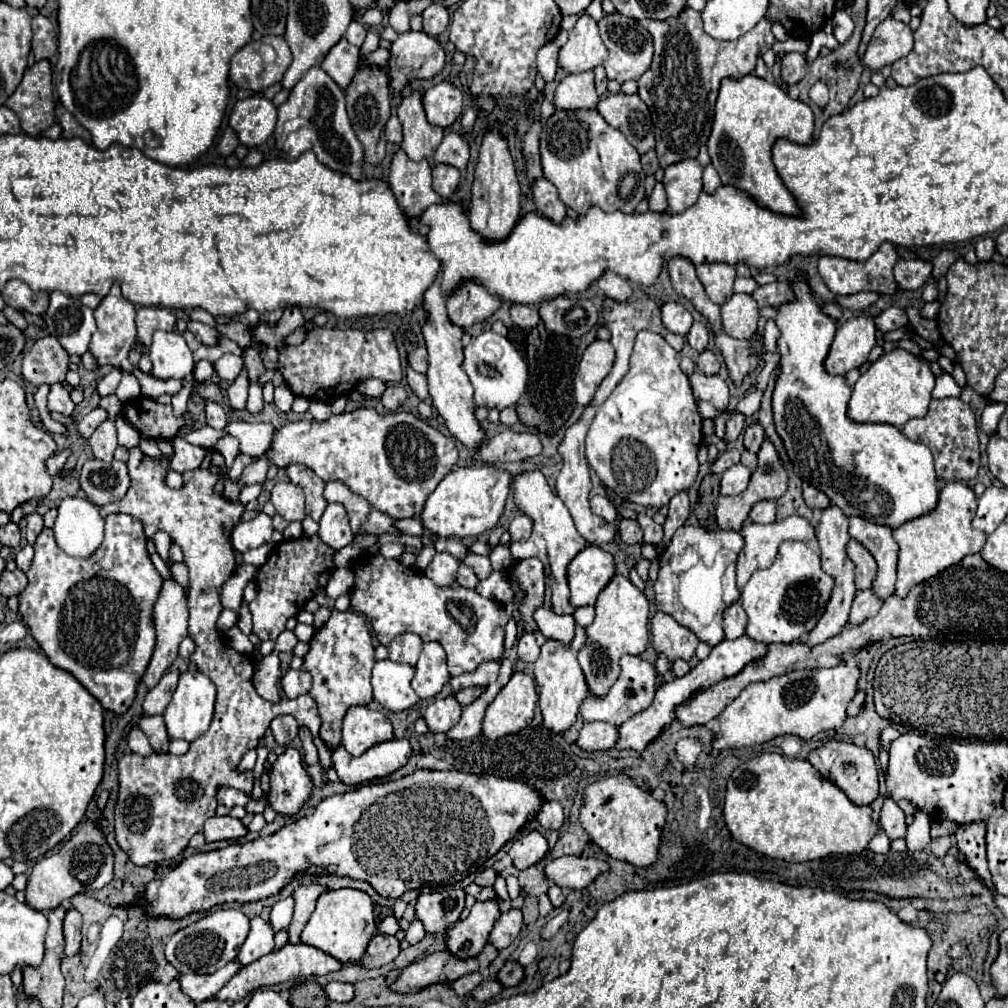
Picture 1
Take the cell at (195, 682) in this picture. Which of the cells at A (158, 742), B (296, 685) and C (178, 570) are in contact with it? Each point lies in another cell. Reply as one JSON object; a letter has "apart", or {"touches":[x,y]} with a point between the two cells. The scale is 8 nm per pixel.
{"A":{"touches":[166,727]},"B":"apart","C":"apart"}

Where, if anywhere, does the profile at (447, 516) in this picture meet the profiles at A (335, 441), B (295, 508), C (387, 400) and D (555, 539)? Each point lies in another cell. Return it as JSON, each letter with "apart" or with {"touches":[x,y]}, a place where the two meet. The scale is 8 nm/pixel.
{"A":{"touches":[434,488]},"B":"apart","C":"apart","D":{"touches":[510,484]}}

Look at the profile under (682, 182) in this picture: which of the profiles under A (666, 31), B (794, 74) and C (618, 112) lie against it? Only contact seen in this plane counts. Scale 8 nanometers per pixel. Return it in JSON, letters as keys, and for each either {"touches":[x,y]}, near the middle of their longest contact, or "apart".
{"A":{"touches":[679,161]},"B":"apart","C":"apart"}

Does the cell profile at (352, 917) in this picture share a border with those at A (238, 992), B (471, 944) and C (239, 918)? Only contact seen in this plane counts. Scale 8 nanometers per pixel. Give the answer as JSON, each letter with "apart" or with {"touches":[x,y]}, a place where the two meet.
{"A":{"touches":[322,951]},"B":"apart","C":"apart"}

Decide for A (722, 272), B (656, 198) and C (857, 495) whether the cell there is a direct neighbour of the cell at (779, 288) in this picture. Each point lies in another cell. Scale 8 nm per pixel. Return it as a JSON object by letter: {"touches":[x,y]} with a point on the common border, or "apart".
{"A":"apart","B":"apart","C":{"touches":[792,295]}}

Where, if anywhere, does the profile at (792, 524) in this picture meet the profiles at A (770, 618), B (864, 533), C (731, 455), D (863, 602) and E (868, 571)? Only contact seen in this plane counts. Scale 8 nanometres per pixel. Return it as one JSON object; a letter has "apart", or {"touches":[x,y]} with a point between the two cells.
{"A":{"touches":[773,561]},"B":"apart","C":"apart","D":"apart","E":"apart"}

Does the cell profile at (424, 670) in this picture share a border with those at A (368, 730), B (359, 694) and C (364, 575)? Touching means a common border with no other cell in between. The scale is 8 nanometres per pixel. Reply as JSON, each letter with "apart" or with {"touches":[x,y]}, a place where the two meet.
{"A":"apart","B":"apart","C":{"touches":[445,654]}}

